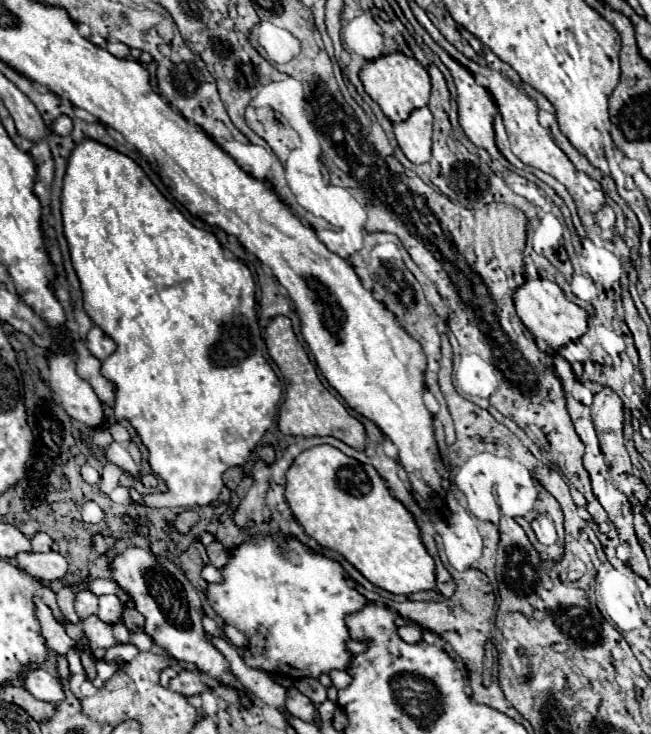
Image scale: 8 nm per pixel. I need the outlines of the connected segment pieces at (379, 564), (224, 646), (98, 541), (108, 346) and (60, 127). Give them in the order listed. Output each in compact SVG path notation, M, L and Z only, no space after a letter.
M322 444L304 450L290 466L286 480L286 502L290 504L294 518L304 526L306 534L316 538L320 546L340 552L372 584L392 594L414 594L436 586L436 564L422 544L420 528L414 516L400 500L390 496L384 480L370 464L350 458L330 444Z
M206 634L206 640L216 646L222 656L228 660L230 664L230 670L236 674L236 678L240 680L240 684L244 686L244 690L248 694L252 694L254 698L262 700L264 704L276 708L278 712L286 712L286 688L280 686L278 682L274 682L266 672L260 672L256 668L248 668L238 652L236 646L232 646L224 636L210 636Z
M92 534L92 538L90 538L90 546L92 546L92 552L96 554L96 556L104 556L106 552L110 552L112 550L112 546L116 544L116 536L104 536L104 534Z
M92 326L92 330L88 332L88 350L98 360L106 360L116 350L116 342L106 336L98 326Z
M58 116L50 126L48 126L48 132L52 134L58 134L58 136L68 136L72 132L72 118L70 116Z

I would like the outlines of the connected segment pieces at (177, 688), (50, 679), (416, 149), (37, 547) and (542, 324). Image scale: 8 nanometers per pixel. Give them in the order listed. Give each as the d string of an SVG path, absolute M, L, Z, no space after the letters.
M182 670L182 672L178 672L178 674L170 680L168 688L170 688L172 692L178 692L178 694L186 696L186 698L188 698L188 696L194 696L194 694L202 694L204 690L208 690L208 686L204 684L202 676L200 676L198 672L192 672L192 670Z
M42 668L26 670L22 676L22 682L24 682L24 688L38 700L50 702L54 706L60 704L60 700L64 700L62 684Z
M414 110L408 120L394 124L396 140L412 164L424 164L432 158L432 112Z
M38 532L32 538L32 550L34 552L50 552L52 550L52 544L54 544L54 540L48 534L44 534L44 532Z
M526 280L514 294L516 310L522 324L542 342L546 342L552 350L566 346L568 342L580 340L588 330L588 314L578 304L566 300L564 292L556 282L550 280Z

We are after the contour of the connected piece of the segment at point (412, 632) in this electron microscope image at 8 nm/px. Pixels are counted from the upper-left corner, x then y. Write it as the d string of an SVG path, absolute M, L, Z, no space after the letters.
M406 624L406 626L398 628L398 636L400 636L404 642L408 642L408 644L416 644L416 642L422 640L422 632L420 632L416 626L412 626L412 624Z

